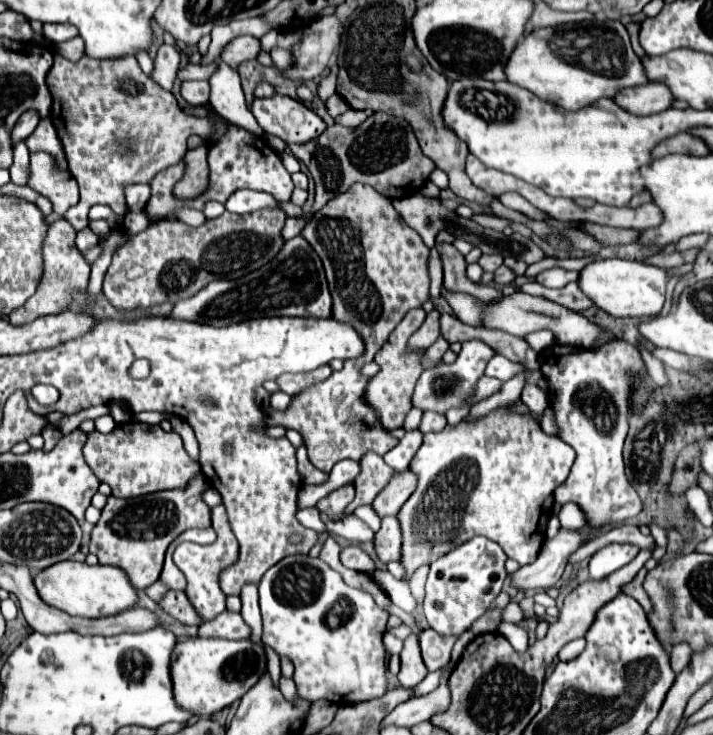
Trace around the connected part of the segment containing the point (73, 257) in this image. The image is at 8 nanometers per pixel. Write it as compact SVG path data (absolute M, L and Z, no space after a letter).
M57 219L47 225L47 235L41 245L41 255L43 255L43 275L37 283L37 291L31 299L25 301L25 305L17 307L11 315L9 321L13 325L23 325L33 321L37 315L57 315L67 309L67 301L71 297L71 291L83 291L87 289L89 283L89 263L81 257L79 249L75 247L75 235L77 231L65 221Z

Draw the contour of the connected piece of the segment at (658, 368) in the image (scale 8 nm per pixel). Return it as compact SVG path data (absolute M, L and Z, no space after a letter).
M639 347L641 351L641 357L645 361L645 367L649 371L649 379L657 385L657 387L665 387L665 369L663 369L663 363L657 361L645 347Z

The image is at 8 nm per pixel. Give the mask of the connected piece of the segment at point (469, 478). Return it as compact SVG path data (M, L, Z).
M497 409L493 413L489 413L485 419L477 421L477 423L459 423L457 427L445 427L443 431L439 433L427 433L423 437L423 445L419 447L417 455L413 457L411 461L411 467L413 467L413 473L417 473L419 477L419 485L417 489L413 491L413 495L409 497L409 501L405 501L405 505L401 507L401 511L397 513L397 519L399 519L399 525L401 525L401 535L403 535L403 543L401 543L401 559L399 563L405 567L405 575L403 579L409 581L411 575L417 571L417 567L421 565L431 565L433 561L437 561L441 555L449 553L451 549L463 545L465 541L469 541L471 537L475 535L483 535L487 539L493 539L495 543L501 545L501 549L507 553L509 559L515 559L519 561L519 565L527 565L527 563L533 563L541 551L541 545L545 541L545 525L553 513L553 489L557 489L557 485L561 485L565 481L565 477L569 475L569 469L575 461L575 453L569 445L565 445L559 437L555 435L547 435L541 431L539 423L531 417L531 415L515 415L515 413L509 413L509 409Z

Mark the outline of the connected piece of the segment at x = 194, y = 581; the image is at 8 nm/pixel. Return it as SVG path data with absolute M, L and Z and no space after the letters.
M223 505L213 507L211 509L211 517L213 517L213 529L217 533L217 541L211 545L197 545L197 543L181 543L175 553L173 553L173 561L175 565L183 571L183 575L187 577L187 589L185 595L191 601L193 609L197 611L197 615L203 621L211 621L213 617L217 617L219 613L225 611L225 593L219 587L219 575L221 571L228 566L233 565L239 555L239 543L229 527L227 521L227 511Z

